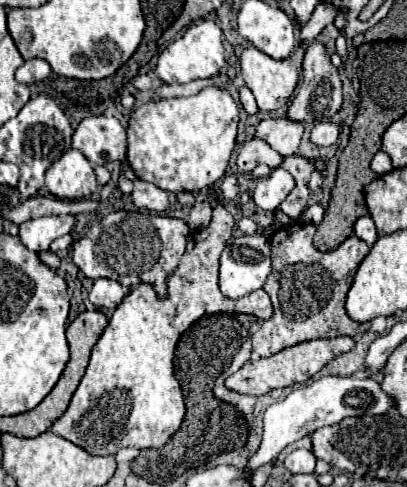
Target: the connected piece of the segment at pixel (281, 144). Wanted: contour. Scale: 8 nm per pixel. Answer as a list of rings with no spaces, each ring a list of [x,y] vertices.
[[[288,116],[280,118],[266,118],[258,124],[256,136],[266,140],[278,154],[284,158],[296,154],[300,140],[304,136],[304,124],[292,122]]]

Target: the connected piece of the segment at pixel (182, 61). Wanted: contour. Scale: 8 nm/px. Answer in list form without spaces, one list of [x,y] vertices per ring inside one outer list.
[[[202,20],[200,24],[192,24],[180,38],[176,38],[160,56],[156,66],[156,76],[164,84],[186,84],[198,78],[210,78],[216,76],[224,60],[224,46],[222,46],[222,30],[212,20]]]

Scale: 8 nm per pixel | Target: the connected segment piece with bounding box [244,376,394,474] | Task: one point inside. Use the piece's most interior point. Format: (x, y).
(324, 402)

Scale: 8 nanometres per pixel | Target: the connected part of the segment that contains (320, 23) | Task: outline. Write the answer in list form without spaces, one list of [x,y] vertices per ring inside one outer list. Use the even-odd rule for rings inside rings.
[[[318,2],[314,14],[310,16],[308,24],[300,30],[298,38],[300,38],[300,40],[308,40],[308,42],[314,40],[314,38],[324,30],[326,24],[332,24],[332,22],[334,22],[336,14],[338,14],[336,6],[328,6],[328,2]]]

